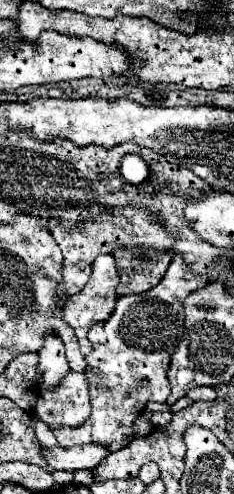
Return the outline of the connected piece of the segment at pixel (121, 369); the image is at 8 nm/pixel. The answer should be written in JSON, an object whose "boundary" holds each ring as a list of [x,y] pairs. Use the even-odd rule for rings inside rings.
{"boundary":[[[176,253],[164,279],[150,291],[140,295],[124,295],[112,317],[104,325],[94,325],[88,337],[96,337],[96,349],[86,356],[88,367],[84,371],[90,387],[92,413],[78,427],[54,429],[60,447],[74,445],[104,445],[108,453],[124,449],[132,439],[132,423],[144,411],[148,401],[166,401],[170,395],[170,383],[166,377],[172,349],[180,343],[180,333],[184,331],[184,297],[192,289],[200,289],[208,283],[208,275],[198,275],[188,271],[182,255]],[[148,379],[150,385],[142,387],[140,381]]]}

